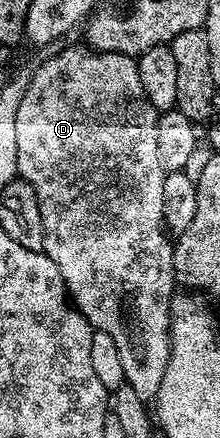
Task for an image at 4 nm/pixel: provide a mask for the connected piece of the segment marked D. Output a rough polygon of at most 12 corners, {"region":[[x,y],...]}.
{"region":[[68,45],[18,177],[75,309],[154,400],[173,246],[132,55]]}

